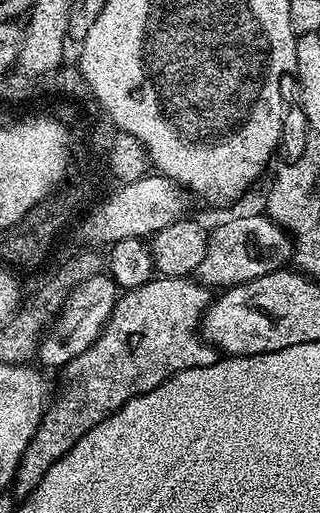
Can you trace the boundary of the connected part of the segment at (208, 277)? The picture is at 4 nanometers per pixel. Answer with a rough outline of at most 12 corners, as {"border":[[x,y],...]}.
{"border":[[265,214],[209,229],[196,279],[234,288],[285,269],[294,242]]}

